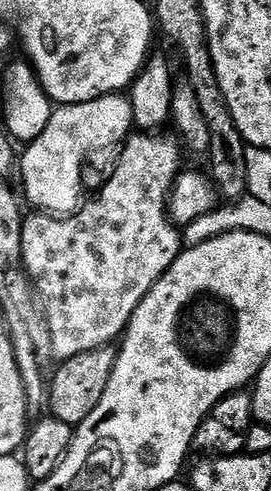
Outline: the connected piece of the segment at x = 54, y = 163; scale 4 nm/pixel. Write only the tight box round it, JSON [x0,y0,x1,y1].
[21,93,134,217]

